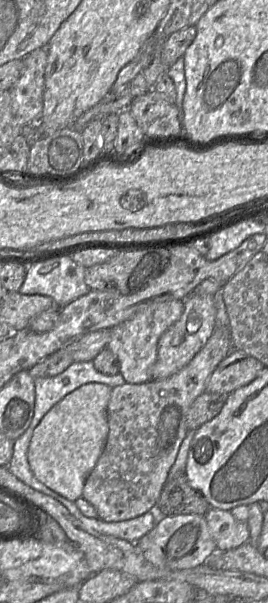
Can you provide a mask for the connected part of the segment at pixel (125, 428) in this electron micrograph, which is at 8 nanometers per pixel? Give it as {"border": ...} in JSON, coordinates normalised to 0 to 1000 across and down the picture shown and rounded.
{"border":[[[806,541],[769,572],[657,620],[604,630],[560,630],[522,637],[466,635],[418,643],[399,675],[399,733],[317,799],[306,819],[306,824],[354,841],[366,859],[396,866],[466,864],[526,856],[578,839],[698,720],[701,680],[724,663],[769,648],[784,624],[862,582],[858,542]]]}

